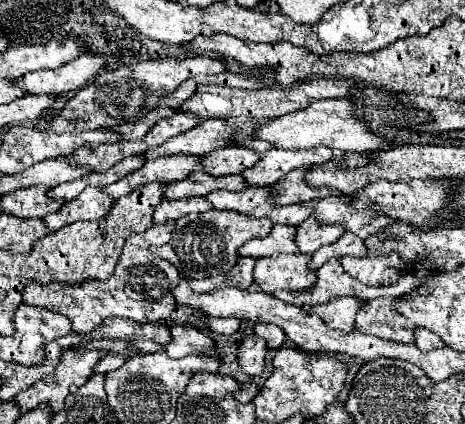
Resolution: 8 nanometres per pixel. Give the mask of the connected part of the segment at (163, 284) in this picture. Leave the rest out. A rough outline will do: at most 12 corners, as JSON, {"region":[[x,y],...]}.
{"region":[[176,220],[132,234],[112,278],[30,284],[28,306],[78,334],[110,316],[140,324],[176,306],[178,270],[152,254]]}

